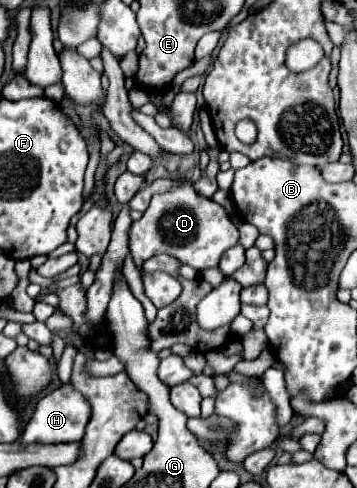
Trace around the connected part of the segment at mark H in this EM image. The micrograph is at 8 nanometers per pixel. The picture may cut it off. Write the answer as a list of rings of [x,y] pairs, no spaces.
[[[67,384],[67,390],[65,390],[65,386],[61,386],[37,402],[33,416],[21,434],[21,440],[25,444],[31,444],[31,442],[43,442],[43,444],[79,442],[83,438],[89,416],[91,416],[91,408],[87,404],[87,398],[81,392],[75,392],[75,388],[71,388],[71,384]]]

